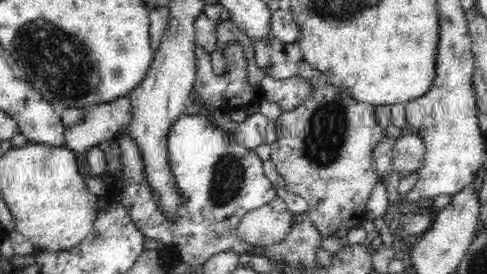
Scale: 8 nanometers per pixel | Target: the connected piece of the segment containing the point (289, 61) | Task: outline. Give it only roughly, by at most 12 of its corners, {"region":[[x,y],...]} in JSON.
{"region":[[271,34],[254,67],[312,93],[274,124],[270,158],[314,227],[366,218],[385,132],[376,107]]}

